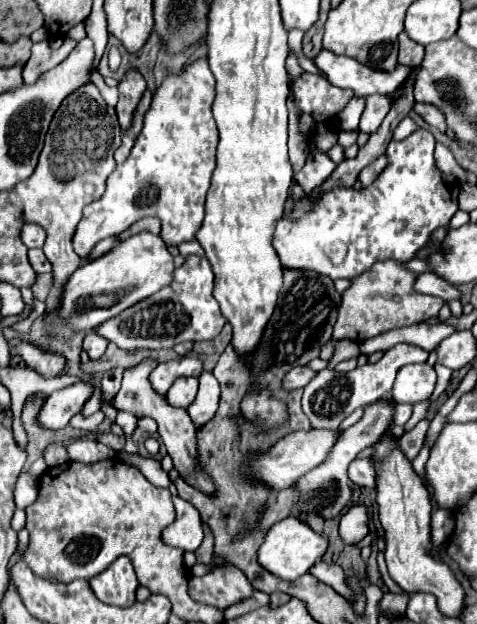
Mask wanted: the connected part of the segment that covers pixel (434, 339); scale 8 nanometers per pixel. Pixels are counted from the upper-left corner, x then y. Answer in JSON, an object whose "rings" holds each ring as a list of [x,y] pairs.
{"rings":[[[418,323],[410,327],[400,327],[400,329],[392,329],[384,335],[378,335],[360,343],[360,353],[372,355],[376,351],[388,351],[392,345],[398,345],[398,343],[408,343],[408,345],[422,347],[424,351],[432,351],[442,339],[446,339],[454,331],[456,329],[448,323],[438,323],[438,325]]]}

